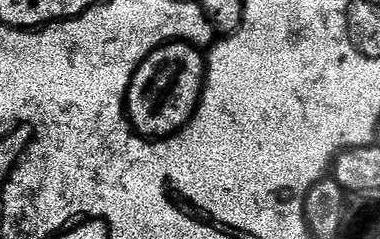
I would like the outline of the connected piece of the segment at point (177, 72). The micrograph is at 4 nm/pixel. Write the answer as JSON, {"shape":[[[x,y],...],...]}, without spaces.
{"shape":[[[169,41],[141,60],[128,83],[126,116],[142,137],[163,139],[187,125],[200,103],[206,76],[206,57],[187,41]]]}

